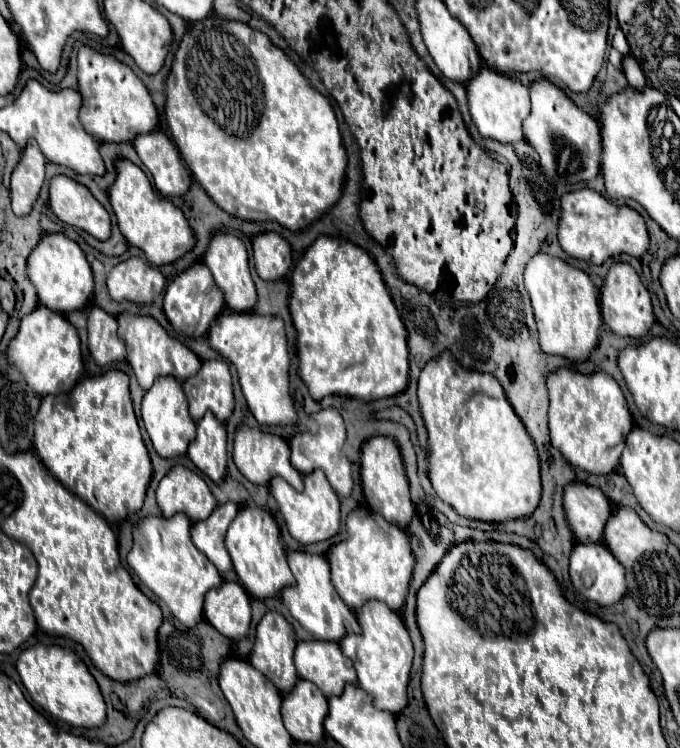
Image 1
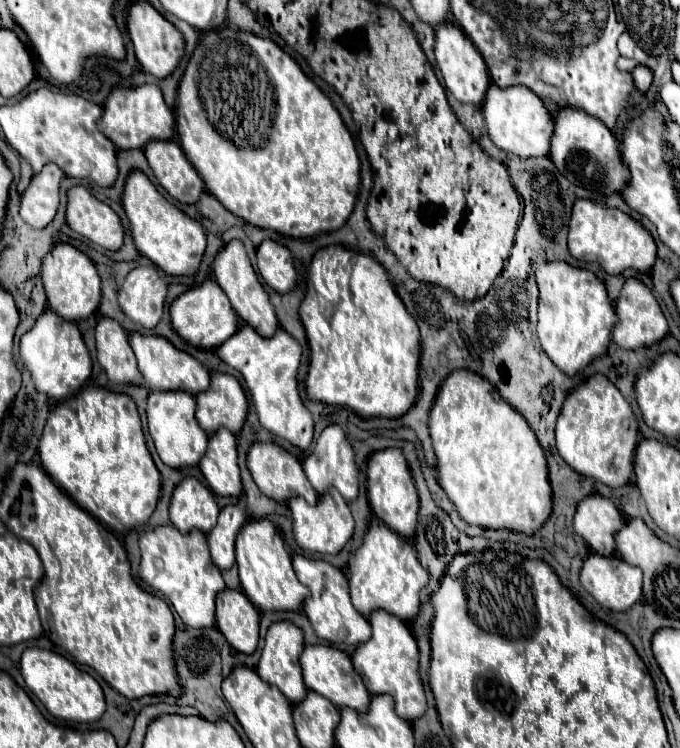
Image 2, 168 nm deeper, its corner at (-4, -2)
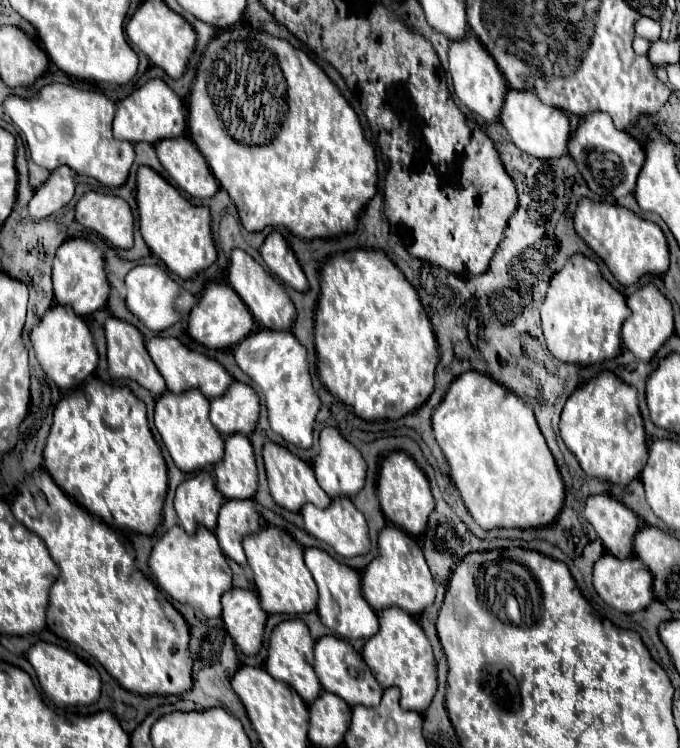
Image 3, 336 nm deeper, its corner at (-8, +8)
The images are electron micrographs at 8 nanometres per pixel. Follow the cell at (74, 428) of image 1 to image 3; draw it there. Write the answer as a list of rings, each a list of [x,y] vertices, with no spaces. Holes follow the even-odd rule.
[[[98,382],[76,394],[64,396],[56,406],[54,422],[46,440],[44,466],[56,484],[60,484],[60,488],[72,496],[72,500],[88,508],[88,512],[100,516],[110,528],[152,534],[162,520],[162,506],[168,488],[166,462],[148,428],[146,408],[142,402],[138,402],[130,388],[112,388]]]

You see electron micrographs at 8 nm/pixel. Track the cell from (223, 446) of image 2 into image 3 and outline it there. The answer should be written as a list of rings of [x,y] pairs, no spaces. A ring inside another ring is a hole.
[[[236,432],[224,438],[224,458],[214,466],[216,486],[226,498],[252,498],[258,488],[258,470],[248,436]]]

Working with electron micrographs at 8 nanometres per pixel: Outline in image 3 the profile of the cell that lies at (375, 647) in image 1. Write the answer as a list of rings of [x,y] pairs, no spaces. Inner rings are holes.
[[[386,608],[378,616],[380,620],[380,630],[362,648],[362,658],[380,682],[382,688],[398,686],[402,696],[400,696],[400,706],[404,710],[414,710],[422,714],[428,704],[432,702],[432,696],[438,688],[436,682],[436,668],[434,668],[434,654],[428,638],[424,636],[424,630],[420,624],[406,614],[400,608]]]

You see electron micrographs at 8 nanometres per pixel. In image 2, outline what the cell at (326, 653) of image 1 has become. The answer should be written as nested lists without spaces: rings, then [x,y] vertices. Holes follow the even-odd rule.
[[[322,644],[306,646],[300,656],[300,664],[304,670],[304,682],[306,682],[308,690],[316,690],[320,696],[328,698],[338,708],[352,708],[352,710],[360,710],[360,712],[368,710],[368,702],[370,702],[372,694],[368,694],[362,678],[354,670],[348,654],[344,654],[342,650],[338,650],[334,646],[322,646]]]

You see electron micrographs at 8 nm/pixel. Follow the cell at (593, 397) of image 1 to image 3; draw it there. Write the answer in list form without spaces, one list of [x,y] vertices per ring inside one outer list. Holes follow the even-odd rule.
[[[610,370],[600,372],[572,392],[562,410],[560,434],[566,448],[578,458],[588,476],[620,486],[638,478],[648,458],[646,432],[638,410],[636,390]]]

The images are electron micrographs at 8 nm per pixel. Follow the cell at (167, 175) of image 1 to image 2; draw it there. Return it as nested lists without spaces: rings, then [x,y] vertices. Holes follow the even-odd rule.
[[[152,140],[144,148],[144,154],[154,176],[174,200],[184,204],[196,204],[200,200],[206,190],[204,182],[176,142]]]

